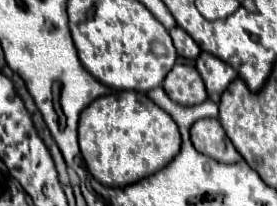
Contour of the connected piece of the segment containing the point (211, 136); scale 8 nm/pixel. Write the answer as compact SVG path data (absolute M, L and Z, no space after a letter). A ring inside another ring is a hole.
M200 119L192 125L190 131L192 145L198 153L204 153L222 163L236 163L240 161L240 153L226 137L218 119Z

